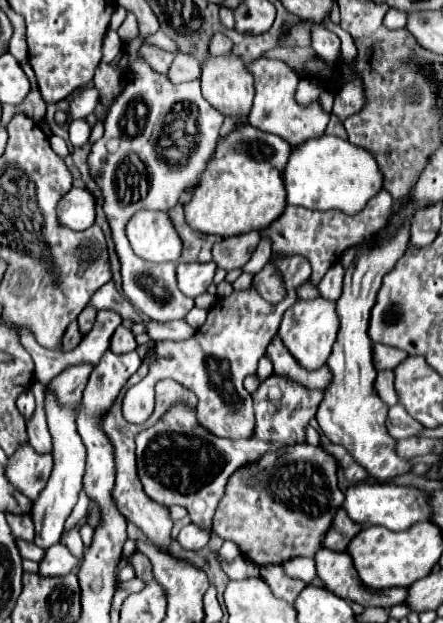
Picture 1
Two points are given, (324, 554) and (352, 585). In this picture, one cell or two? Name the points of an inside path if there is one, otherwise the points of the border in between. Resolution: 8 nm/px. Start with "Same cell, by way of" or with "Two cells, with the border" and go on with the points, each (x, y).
Same cell, by way of (339, 560)

